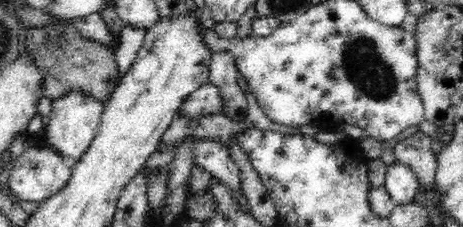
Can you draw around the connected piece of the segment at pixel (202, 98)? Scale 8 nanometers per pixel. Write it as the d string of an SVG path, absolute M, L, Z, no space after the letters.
M208 79L195 92L188 94L178 108L178 115L197 118L197 116L223 114L225 112L223 92L219 92L219 89L221 87Z

